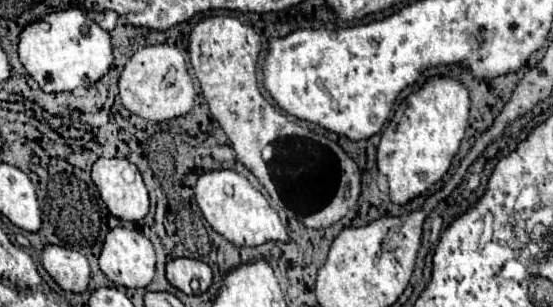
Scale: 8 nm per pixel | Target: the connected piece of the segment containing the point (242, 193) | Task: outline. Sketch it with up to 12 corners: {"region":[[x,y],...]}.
{"region":[[232,169],[194,185],[214,231],[234,245],[288,241],[268,199]]}

